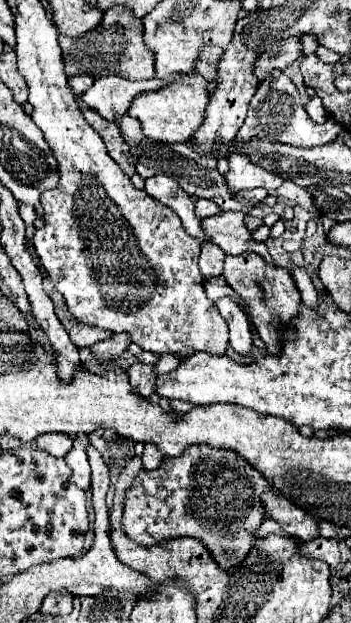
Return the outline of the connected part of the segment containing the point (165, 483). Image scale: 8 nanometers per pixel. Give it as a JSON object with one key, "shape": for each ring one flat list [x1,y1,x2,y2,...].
{"shape":[[190,447,186,455,178,455,174,459,164,457,164,463,158,469,138,473,132,489,126,493,126,509,122,521,124,531,132,541,140,545,154,545,178,535,200,537,206,547,210,547,216,563,220,563,222,569,232,571,252,549,252,539,258,537,256,529,264,521,260,501,264,489,272,489,270,483,266,483,262,475,254,471,254,467,242,463,238,455,230,455,230,451,212,451,212,447]]}

